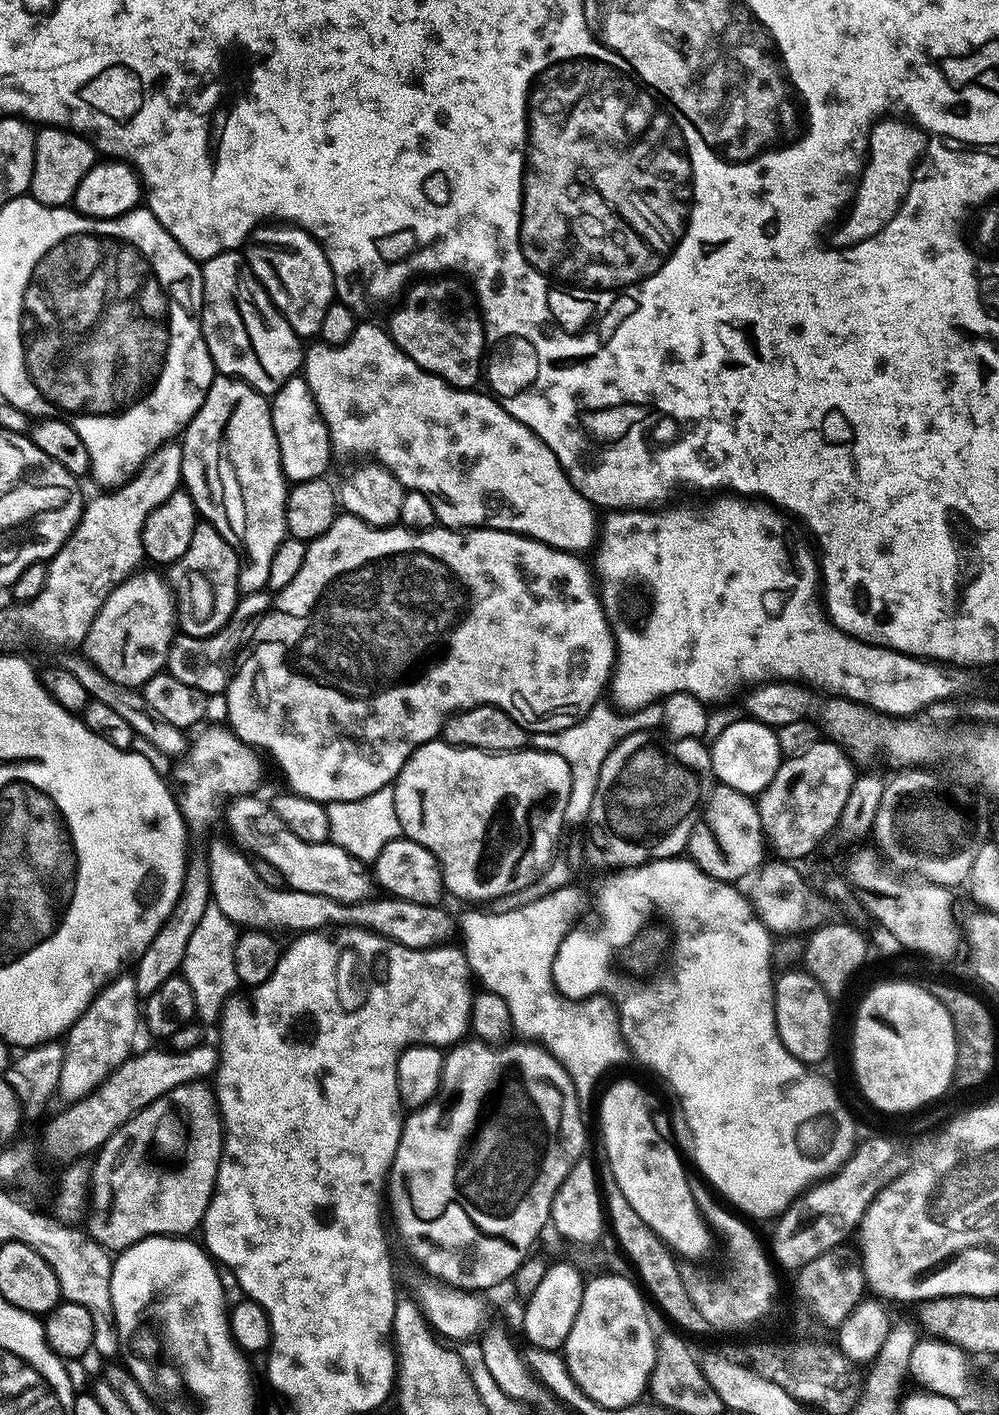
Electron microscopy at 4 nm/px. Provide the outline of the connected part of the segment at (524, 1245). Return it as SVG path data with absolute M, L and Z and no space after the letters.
M468 1038L455 1045L447 1053L440 1079L439 1094L418 1109L409 1111L403 1117L404 1129L398 1138L398 1150L388 1172L386 1185L386 1204L392 1207L392 1220L396 1223L396 1232L408 1252L435 1278L441 1285L463 1290L481 1290L492 1288L503 1280L511 1281L516 1271L524 1265L540 1231L550 1224L552 1199L562 1186L566 1174L570 1174L573 1164L577 1164L585 1155L584 1152L584 1116L580 1113L582 1101L576 1097L574 1081L570 1074L557 1062L549 1052L535 1042L505 1043L496 1047L486 1044L477 1038Z

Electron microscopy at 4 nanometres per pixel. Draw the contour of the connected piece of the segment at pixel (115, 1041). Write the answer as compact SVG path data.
M121 974L110 981L68 1029L66 1039L63 1041L64 1061L62 1062L62 1078L58 1089L59 1099L64 1099L64 1102L81 1100L83 1096L89 1096L122 1061L133 1055L132 1043L136 1040L136 1031L141 1031L142 1028L142 996L138 991L137 977L128 975Z

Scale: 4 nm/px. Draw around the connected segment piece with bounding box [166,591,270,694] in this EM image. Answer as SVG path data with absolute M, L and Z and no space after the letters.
M267 591L249 592L237 599L234 614L226 622L226 626L222 626L222 630L209 636L177 635L168 646L166 665L168 675L178 678L178 682L186 682L186 686L194 686L206 694L223 693L228 687L230 669L233 667L234 661L241 655L245 645L249 643L253 628L263 618L269 607L270 596Z

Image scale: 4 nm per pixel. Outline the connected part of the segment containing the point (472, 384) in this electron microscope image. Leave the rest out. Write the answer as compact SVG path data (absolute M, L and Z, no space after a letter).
M459 279L425 280L428 280L425 284L413 283L407 289L406 295L399 301L400 309L393 314L392 321L386 324L387 331L392 341L410 359L418 362L422 370L442 378L455 388L475 389L479 385L476 383L479 380L481 383L482 380L482 361L486 356L486 345L484 322L480 318L473 297Z

